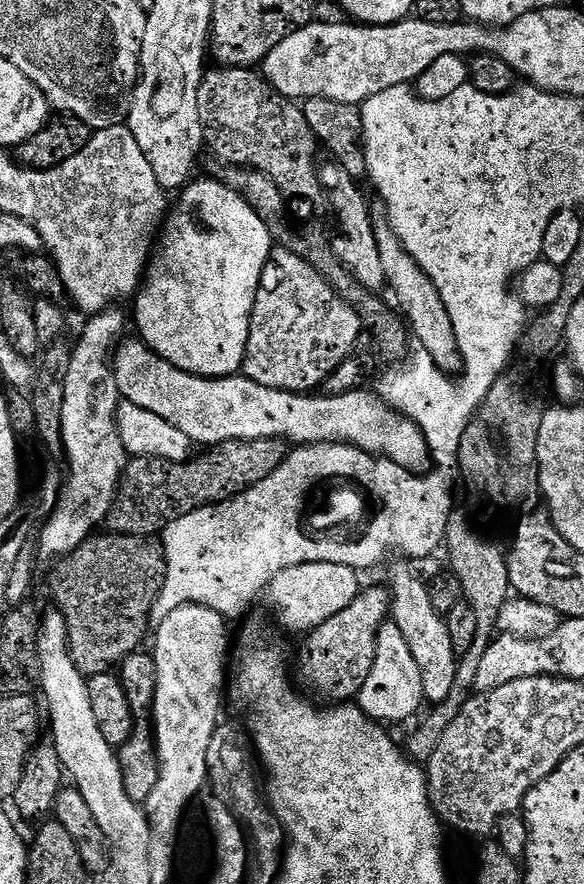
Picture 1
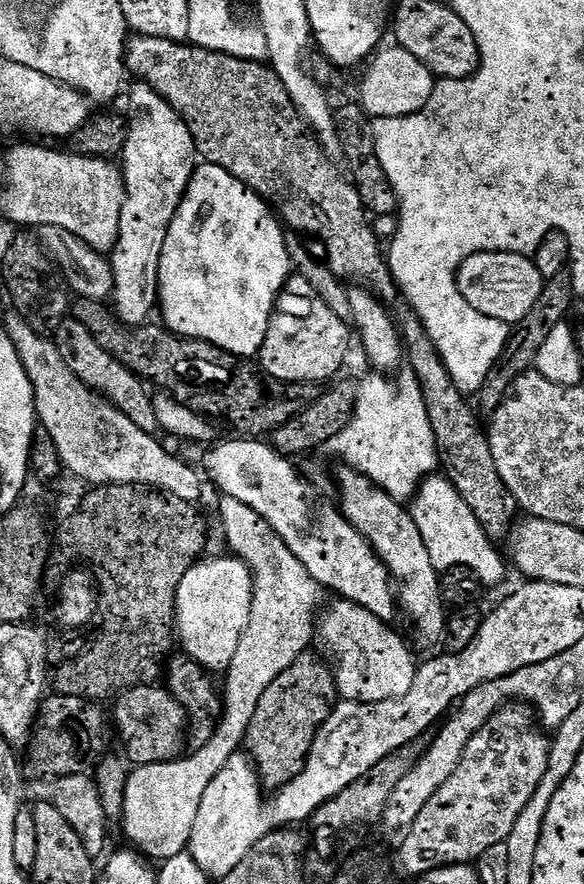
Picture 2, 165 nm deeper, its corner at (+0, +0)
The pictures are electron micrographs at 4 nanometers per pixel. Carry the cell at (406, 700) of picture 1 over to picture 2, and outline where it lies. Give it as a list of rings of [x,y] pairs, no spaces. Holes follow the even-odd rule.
[[[336,598],[323,609],[322,615],[318,620],[318,644],[320,640],[320,644],[324,649],[322,649],[323,655],[327,657],[330,661],[330,667],[333,672],[336,673],[336,690],[337,693],[345,701],[353,700],[354,702],[358,702],[359,704],[369,704],[370,702],[386,702],[386,698],[402,698],[402,694],[408,693],[410,691],[410,686],[414,686],[414,678],[416,677],[416,670],[418,667],[418,660],[415,660],[412,657],[412,652],[408,649],[408,644],[403,640],[402,637],[399,636],[398,633],[394,632],[390,627],[392,627],[389,623],[386,623],[383,620],[379,620],[374,614],[370,614],[370,610],[366,610],[362,605],[355,604],[354,602],[350,602],[349,600],[345,600],[343,598]]]

